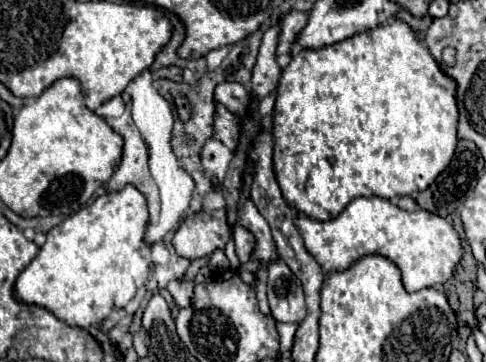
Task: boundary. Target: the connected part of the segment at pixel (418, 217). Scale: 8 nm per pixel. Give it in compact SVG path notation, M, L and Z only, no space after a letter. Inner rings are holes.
M356 197L330 221L312 221L298 213L294 225L304 239L306 251L324 271L346 271L360 257L382 255L400 269L406 291L420 291L446 283L456 273L456 265L462 259L460 237L446 219L424 209L408 213L380 197Z

